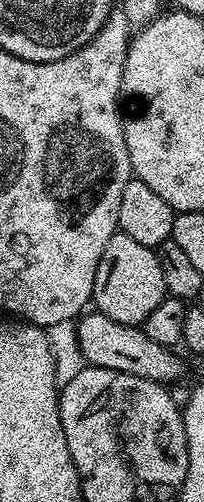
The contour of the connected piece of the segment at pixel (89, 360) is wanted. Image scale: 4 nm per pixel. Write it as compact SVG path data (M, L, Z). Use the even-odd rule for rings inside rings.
M87 312L78 319L76 336L83 353L83 361L88 366L109 368L113 372L125 372L129 376L141 376L160 384L178 383L184 376L183 362L169 346L149 340L149 336L139 326L121 324L109 320L109 316L98 312Z

